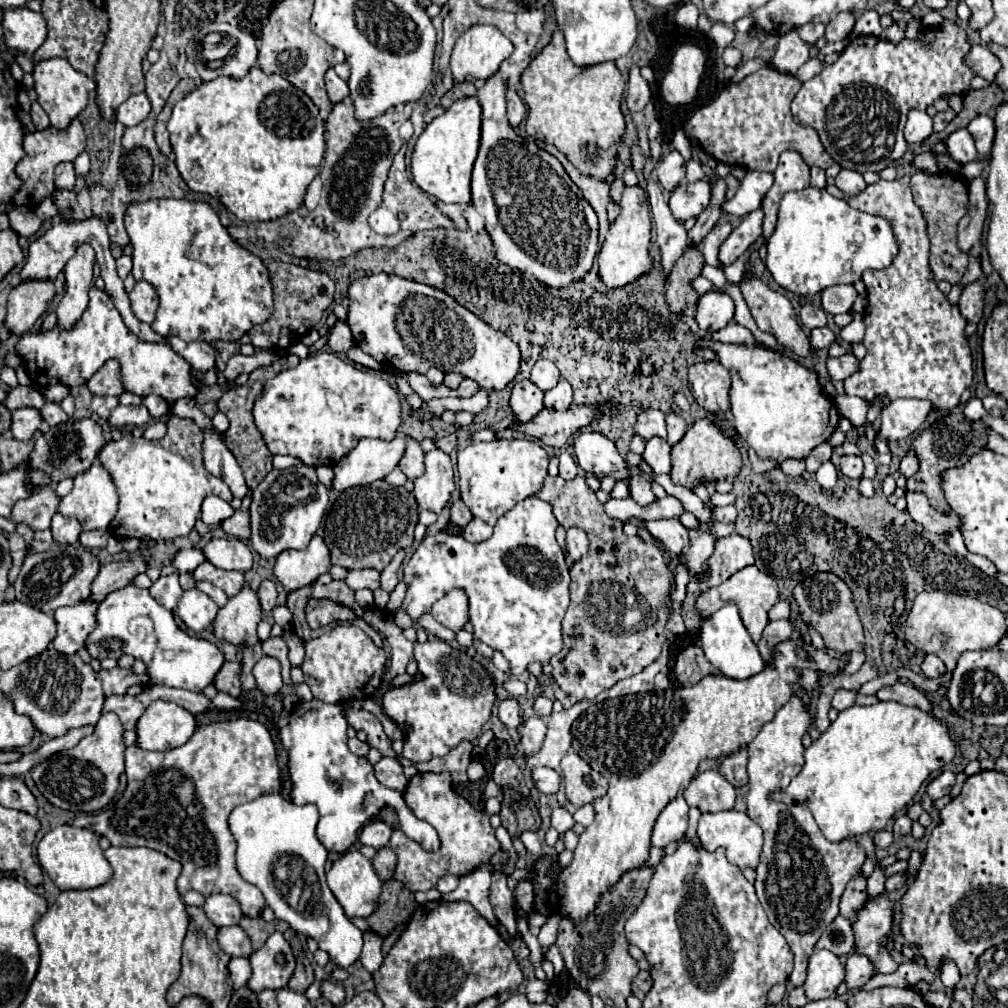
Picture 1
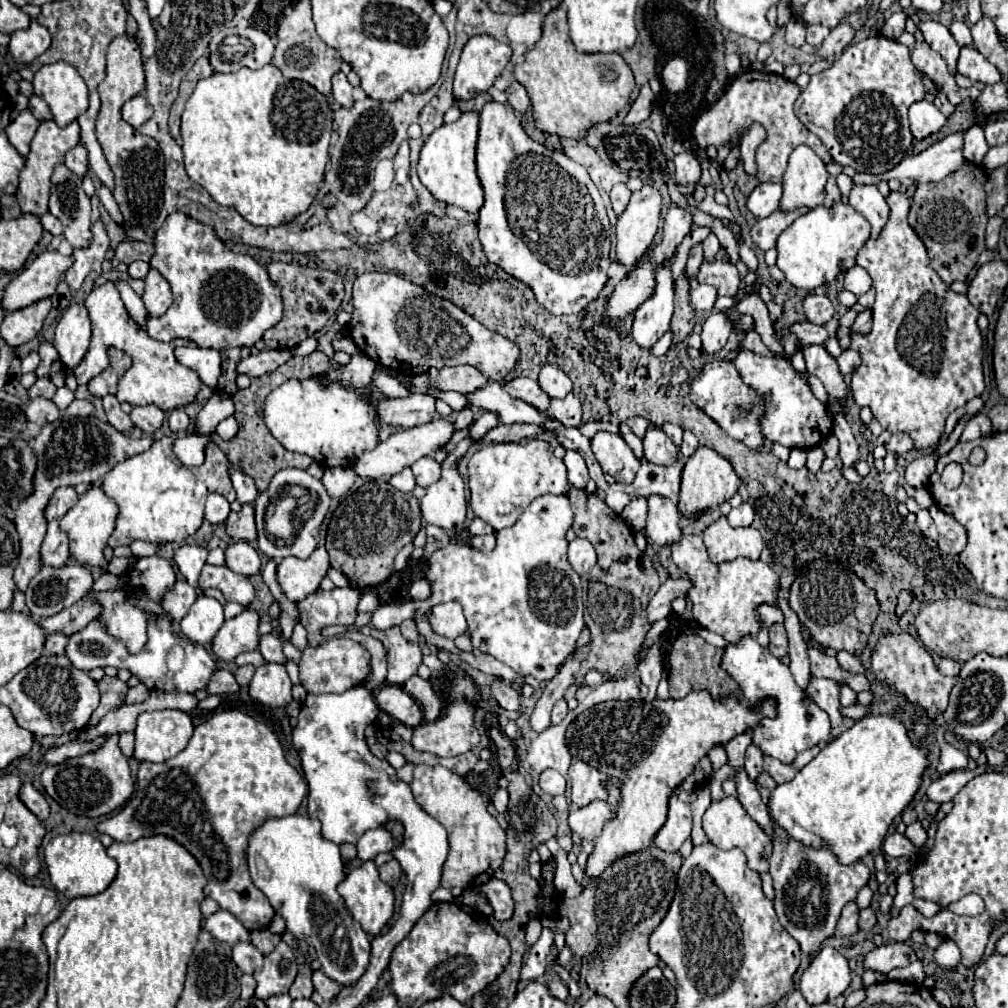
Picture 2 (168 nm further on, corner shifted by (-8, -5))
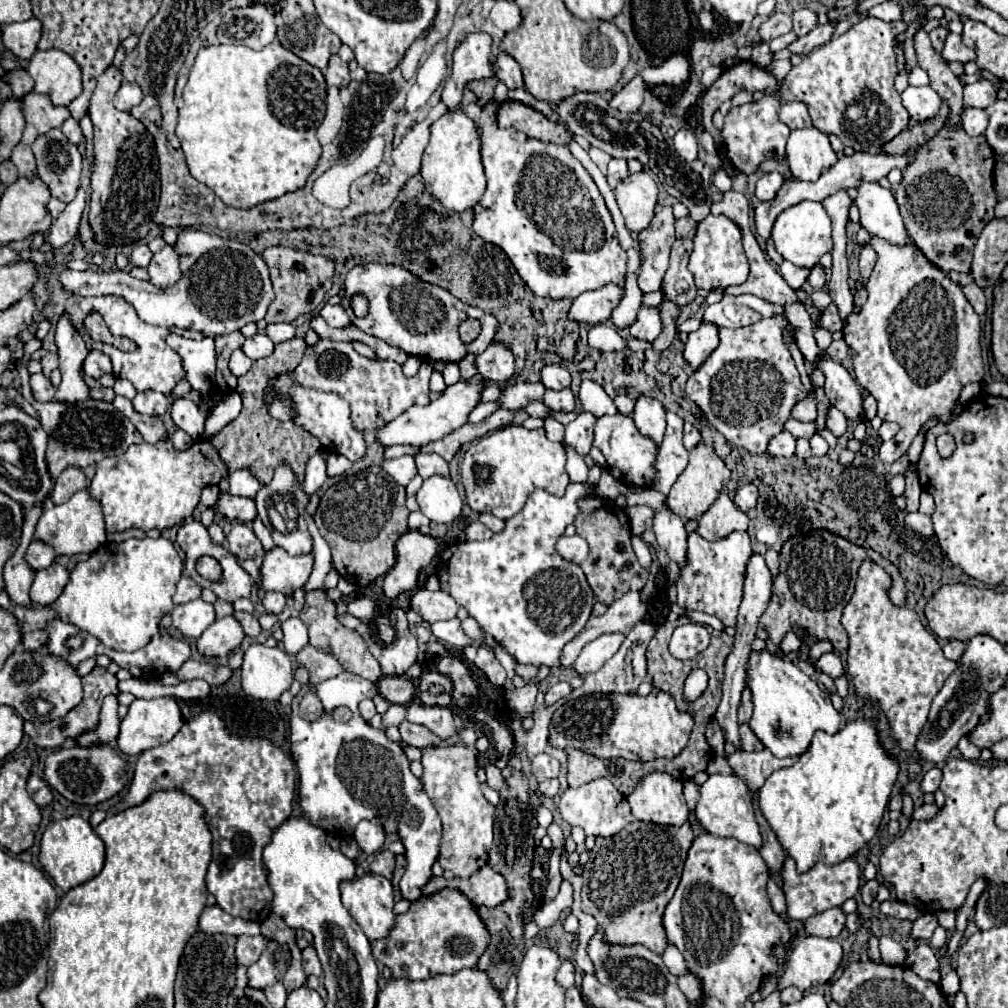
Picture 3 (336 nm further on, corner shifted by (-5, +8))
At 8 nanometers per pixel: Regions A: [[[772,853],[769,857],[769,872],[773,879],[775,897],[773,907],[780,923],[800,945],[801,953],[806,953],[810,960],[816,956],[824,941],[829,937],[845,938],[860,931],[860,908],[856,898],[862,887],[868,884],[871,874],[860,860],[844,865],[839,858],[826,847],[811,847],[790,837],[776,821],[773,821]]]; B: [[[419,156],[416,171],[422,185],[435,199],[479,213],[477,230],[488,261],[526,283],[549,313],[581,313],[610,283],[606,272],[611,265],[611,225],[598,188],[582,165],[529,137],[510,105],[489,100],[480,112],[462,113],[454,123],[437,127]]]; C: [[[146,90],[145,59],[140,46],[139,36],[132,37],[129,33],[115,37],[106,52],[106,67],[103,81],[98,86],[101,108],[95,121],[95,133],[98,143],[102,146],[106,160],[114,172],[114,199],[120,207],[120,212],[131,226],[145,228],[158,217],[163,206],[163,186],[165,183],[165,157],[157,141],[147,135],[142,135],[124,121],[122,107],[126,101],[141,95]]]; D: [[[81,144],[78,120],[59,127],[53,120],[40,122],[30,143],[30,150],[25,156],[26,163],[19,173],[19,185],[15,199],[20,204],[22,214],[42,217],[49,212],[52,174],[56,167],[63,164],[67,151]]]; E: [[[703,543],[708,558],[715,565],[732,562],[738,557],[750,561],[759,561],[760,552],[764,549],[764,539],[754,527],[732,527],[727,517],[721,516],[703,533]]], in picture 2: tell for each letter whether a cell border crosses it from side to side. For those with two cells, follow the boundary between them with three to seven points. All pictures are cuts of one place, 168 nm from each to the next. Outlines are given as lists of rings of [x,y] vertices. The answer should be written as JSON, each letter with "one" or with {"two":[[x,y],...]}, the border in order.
{"A":{"two":[[854,900],[850,900],[841,909],[834,935]]},"B":{"two":[[479,112],[475,162],[476,174],[483,193],[483,202],[478,212]]},"C":"one","D":"one","E":"one"}

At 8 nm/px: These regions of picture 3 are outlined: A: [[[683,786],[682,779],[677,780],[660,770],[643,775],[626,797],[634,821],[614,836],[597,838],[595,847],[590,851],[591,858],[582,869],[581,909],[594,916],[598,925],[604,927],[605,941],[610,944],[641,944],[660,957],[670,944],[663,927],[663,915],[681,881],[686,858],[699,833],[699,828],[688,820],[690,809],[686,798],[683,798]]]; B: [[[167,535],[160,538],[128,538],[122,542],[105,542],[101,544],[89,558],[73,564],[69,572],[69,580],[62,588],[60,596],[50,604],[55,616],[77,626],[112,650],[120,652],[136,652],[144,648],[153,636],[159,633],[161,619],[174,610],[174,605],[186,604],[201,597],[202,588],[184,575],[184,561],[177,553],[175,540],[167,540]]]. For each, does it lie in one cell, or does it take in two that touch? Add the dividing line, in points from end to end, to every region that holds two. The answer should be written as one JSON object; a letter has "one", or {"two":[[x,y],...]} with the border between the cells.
{"A":{"two":[[634,820],[639,819],[675,825],[688,821]]},"B":{"two":[[183,574],[176,583],[174,593],[171,596],[171,601],[174,604]]}}

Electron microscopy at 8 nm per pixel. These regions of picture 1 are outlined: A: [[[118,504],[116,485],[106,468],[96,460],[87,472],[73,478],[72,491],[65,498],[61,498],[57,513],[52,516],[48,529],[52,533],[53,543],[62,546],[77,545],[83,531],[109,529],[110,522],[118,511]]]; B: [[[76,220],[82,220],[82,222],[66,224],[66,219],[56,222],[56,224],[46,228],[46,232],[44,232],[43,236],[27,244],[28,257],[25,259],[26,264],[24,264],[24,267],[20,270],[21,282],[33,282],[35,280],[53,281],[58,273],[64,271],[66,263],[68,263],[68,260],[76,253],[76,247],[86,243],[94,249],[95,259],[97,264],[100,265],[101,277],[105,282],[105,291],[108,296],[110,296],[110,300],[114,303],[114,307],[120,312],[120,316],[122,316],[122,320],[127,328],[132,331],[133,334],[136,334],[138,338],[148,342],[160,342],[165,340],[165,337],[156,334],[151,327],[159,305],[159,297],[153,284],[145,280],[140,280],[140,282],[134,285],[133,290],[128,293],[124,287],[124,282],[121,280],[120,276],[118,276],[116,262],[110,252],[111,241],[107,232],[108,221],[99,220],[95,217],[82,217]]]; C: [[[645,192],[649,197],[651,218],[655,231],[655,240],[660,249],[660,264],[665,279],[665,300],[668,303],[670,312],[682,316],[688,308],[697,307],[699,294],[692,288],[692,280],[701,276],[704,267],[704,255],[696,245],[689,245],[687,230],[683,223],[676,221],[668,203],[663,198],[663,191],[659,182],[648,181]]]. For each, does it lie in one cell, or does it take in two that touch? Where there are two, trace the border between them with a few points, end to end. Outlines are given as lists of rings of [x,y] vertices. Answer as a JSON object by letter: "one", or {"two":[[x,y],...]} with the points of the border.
{"A":{"two":[[57,513],[73,517],[83,530]]},"B":{"two":[[129,293],[128,299],[133,313],[140,320],[150,325]]},"C":{"two":[[689,245],[672,264],[667,277]]}}

